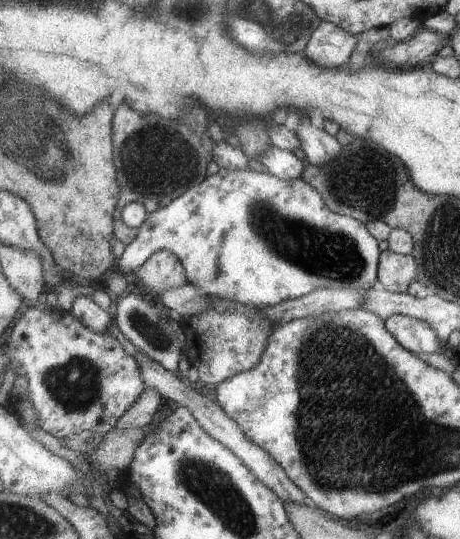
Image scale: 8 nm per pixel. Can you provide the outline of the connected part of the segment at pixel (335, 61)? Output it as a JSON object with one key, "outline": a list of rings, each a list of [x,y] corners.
{"outline":[[[322,22],[316,28],[310,43],[302,52],[318,67],[340,67],[349,63],[350,55],[358,45],[358,35],[348,33],[332,22]]]}

